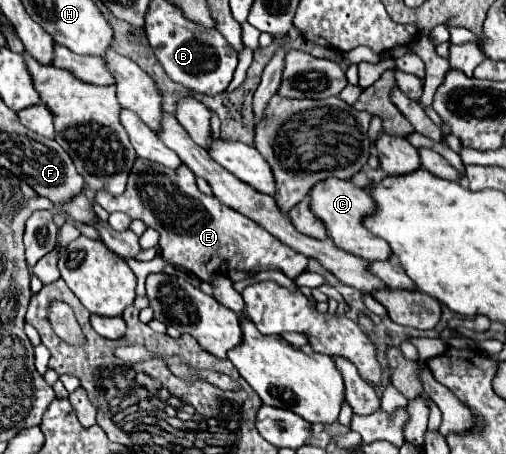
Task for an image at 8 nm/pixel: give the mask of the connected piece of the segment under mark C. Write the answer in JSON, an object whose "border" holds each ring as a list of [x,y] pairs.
{"border":[[[329,178],[329,180],[323,180],[321,184],[315,184],[313,192],[309,192],[309,194],[311,194],[311,208],[313,208],[315,216],[319,216],[323,220],[329,236],[333,238],[333,242],[339,248],[367,260],[369,264],[375,260],[389,260],[391,258],[389,244],[383,238],[377,238],[375,234],[371,234],[363,226],[363,220],[377,210],[377,204],[367,190],[355,186],[349,180]]]}

